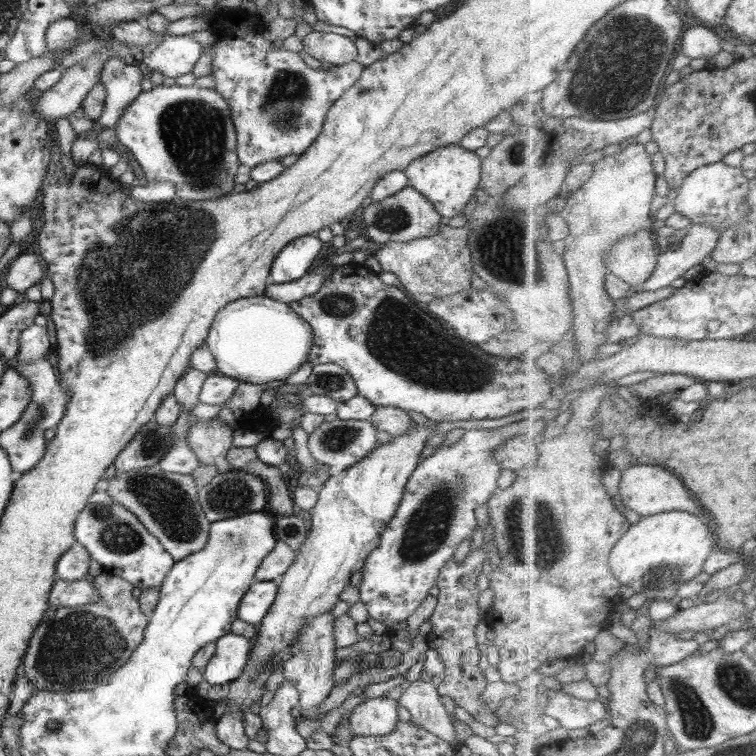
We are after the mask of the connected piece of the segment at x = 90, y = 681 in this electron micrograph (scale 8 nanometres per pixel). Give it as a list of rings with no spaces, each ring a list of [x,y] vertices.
[[[101,573],[93,577],[91,584],[98,592],[98,599],[94,602],[58,609],[54,612],[52,620],[44,620],[34,630],[32,638],[24,654],[23,674],[35,690],[50,690],[62,692],[69,690],[90,690],[96,685],[108,682],[110,675],[118,670],[136,647],[143,641],[144,631],[149,618],[142,614],[139,600],[132,594],[135,587],[122,577],[108,573]]]

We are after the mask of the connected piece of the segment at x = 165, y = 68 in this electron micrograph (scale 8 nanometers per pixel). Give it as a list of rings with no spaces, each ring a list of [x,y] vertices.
[[[192,34],[164,36],[162,43],[146,57],[138,57],[152,70],[162,72],[168,78],[178,78],[192,71],[203,54],[201,46]]]

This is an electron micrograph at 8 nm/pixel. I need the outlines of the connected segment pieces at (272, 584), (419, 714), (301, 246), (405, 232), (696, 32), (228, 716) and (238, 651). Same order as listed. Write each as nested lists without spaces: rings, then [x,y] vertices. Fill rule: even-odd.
[[[255,580],[238,605],[237,618],[257,627],[276,598],[277,583],[278,581]]]
[[[422,679],[411,682],[402,690],[398,702],[409,710],[410,722],[430,731],[443,741],[448,741],[452,746],[460,745],[454,734],[451,716],[442,704],[437,686],[432,682],[425,682]]]
[[[317,234],[306,235],[288,243],[274,257],[270,269],[270,282],[282,284],[306,276],[322,246],[324,244]]]
[[[410,184],[382,201],[367,201],[362,207],[360,218],[363,222],[360,232],[366,234],[370,241],[381,243],[410,242],[415,238],[434,235],[445,219],[438,214],[434,204]]]
[[[706,24],[690,27],[683,36],[683,53],[691,58],[714,58],[724,50],[722,38]]]
[[[242,709],[226,710],[215,726],[218,738],[234,750],[248,749],[250,738],[246,736],[244,721],[242,721],[244,713]]]
[[[228,633],[215,642],[214,656],[202,670],[204,680],[212,686],[226,686],[238,678],[250,660],[252,640]]]

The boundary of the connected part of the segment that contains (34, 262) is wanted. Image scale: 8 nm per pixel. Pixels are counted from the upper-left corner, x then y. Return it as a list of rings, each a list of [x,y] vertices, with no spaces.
[[[22,252],[12,264],[8,264],[8,273],[6,274],[6,284],[21,294],[26,292],[30,286],[41,283],[44,278],[46,268],[44,264],[40,265],[40,258],[36,254]]]

